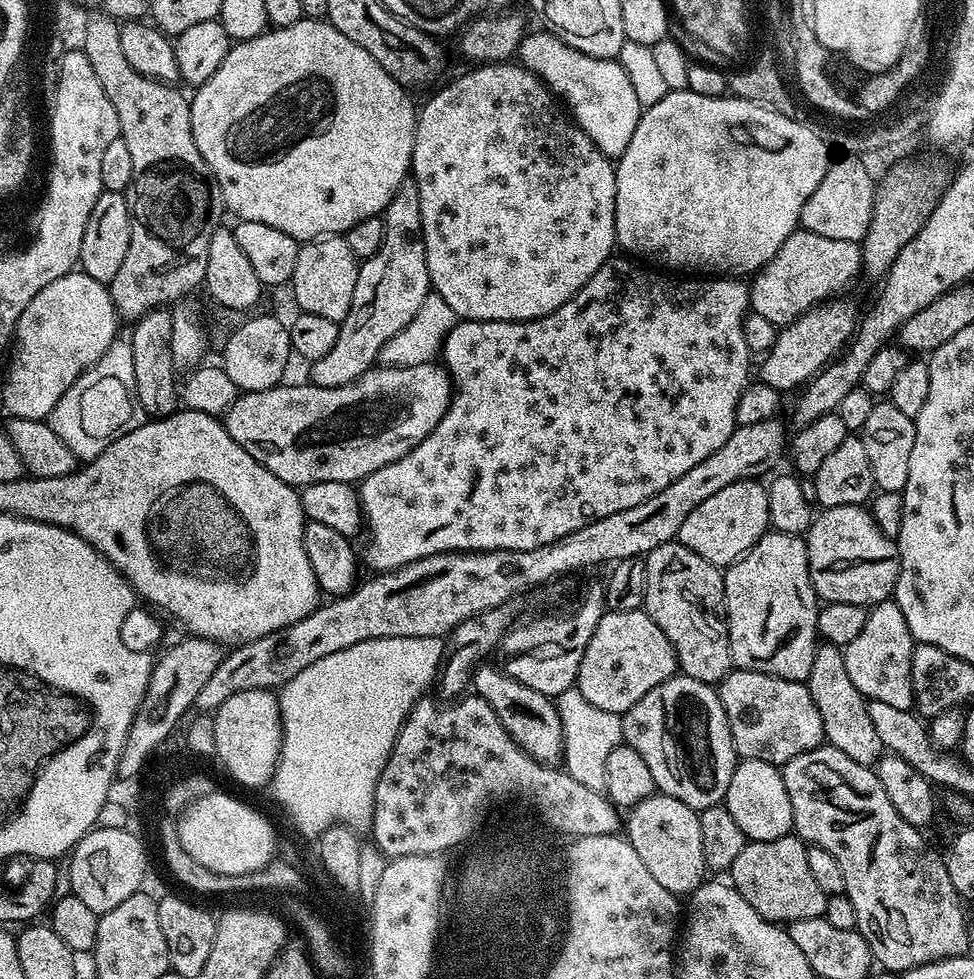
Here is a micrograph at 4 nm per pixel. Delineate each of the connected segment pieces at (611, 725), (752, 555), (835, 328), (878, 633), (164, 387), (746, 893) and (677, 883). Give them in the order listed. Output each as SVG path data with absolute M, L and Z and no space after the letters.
M573 686L567 688L561 696L555 697L558 718L562 724L564 739L563 767L574 778L574 782L582 782L595 792L604 792L606 786L606 758L610 758L610 750L614 750L624 739L624 722L619 712L598 710L594 702L586 702L580 689Z
M769 530L749 552L727 565L725 572L726 623L733 665L746 672L807 681L818 654L818 597L808 576L805 537Z
M829 298L817 304L810 311L803 312L794 323L783 325L777 331L780 333L768 357L760 364L759 379L763 383L774 386L781 394L787 393L787 388L805 385L851 341L858 327L858 312L856 316L855 306L840 299Z
M894 602L877 604L869 611L862 634L843 645L846 674L850 674L850 682L854 682L868 700L886 702L886 706L894 706L897 710L909 710L914 704L911 684L913 647L914 641L900 607Z
M167 309L148 312L133 325L132 338L129 339L131 360L133 360L133 392L137 407L151 419L171 416L178 408L178 382L174 380L172 342L173 315Z
M792 834L777 840L753 840L745 843L742 854L738 854L732 863L730 883L746 902L750 902L750 906L754 906L760 917L773 924L791 926L806 918L823 917L828 895L810 875L807 853L805 841Z
M653 794L635 804L626 816L626 838L634 850L638 850L638 858L642 858L650 875L661 886L666 886L666 890L675 892L677 897L687 897L705 883L700 812L684 802L678 802L678 798Z

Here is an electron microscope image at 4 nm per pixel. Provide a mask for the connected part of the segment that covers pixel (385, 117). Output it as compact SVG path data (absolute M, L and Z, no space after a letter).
M305 18L294 22L294 26L272 28L253 40L233 43L222 66L218 66L211 78L205 84L199 85L195 92L196 97L191 97L190 100L194 142L207 162L208 169L212 171L212 178L216 181L219 195L226 208L228 203L229 210L237 212L240 220L266 222L266 226L274 226L274 230L290 234L290 238L297 242L347 234L358 222L381 215L400 191L412 167L417 105L412 105L412 100L408 97L411 95L404 85L399 84L386 70L382 70L382 66L378 66L378 62L369 52L362 50L358 42L350 42L350 38L346 38L346 34L342 34L333 24L328 23L327 19Z

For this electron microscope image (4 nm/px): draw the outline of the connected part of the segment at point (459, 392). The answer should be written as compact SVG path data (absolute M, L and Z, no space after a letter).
M609 259L608 263L601 266L581 288L575 292L568 301L558 310L546 314L540 320L465 320L461 319L453 328L452 333L447 337L442 349L442 360L446 365L453 381L455 392L451 404L448 405L448 412L440 419L438 426L418 446L414 446L405 456L398 458L392 464L382 466L374 474L370 474L365 480L359 481L358 495L362 505L363 515L366 517L366 526L372 530L372 564L376 570L391 570L400 568L415 560L421 560L427 556L433 556L439 552L493 552L494 550L534 550L538 546L546 546L554 543L558 538L570 535L574 530L594 522L598 518L606 518L610 514L618 514L618 510L630 510L630 506L638 506L646 502L654 494L666 490L670 482L682 478L686 470L694 470L698 462L710 458L710 454L717 452L730 438L730 434L738 427L736 422L736 407L738 398L744 393L750 383L748 377L748 340L744 337L744 311L747 313L750 308L750 288L740 278L680 278L684 280L671 280L671 275L661 274L656 270L649 270L639 263L628 260Z

